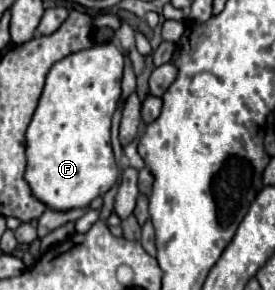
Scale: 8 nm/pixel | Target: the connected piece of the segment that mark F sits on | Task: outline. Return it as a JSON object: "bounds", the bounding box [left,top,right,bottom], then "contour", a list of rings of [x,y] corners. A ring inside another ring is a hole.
{"bounds":[25,44,125,210],"contour":[[[95,44],[87,50],[79,50],[75,54],[65,56],[57,64],[51,66],[43,96],[39,106],[33,114],[33,120],[27,128],[27,170],[25,180],[29,182],[33,196],[37,196],[45,206],[53,210],[69,210],[69,208],[83,208],[97,196],[103,196],[119,176],[119,168],[115,162],[113,148],[111,148],[111,124],[113,112],[117,110],[117,102],[121,96],[121,76],[123,76],[125,56],[113,44]]]}

